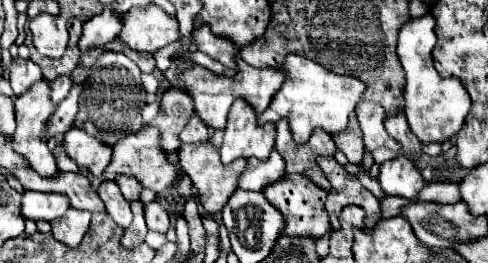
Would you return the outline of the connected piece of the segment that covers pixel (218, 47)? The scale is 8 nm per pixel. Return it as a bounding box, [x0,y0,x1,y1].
[193,27,239,69]

